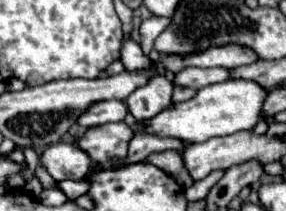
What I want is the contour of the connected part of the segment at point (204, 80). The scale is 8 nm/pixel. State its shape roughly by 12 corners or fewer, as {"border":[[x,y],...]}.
{"border":[[188,67],[176,73],[180,87],[202,89],[230,79],[224,67]]}

